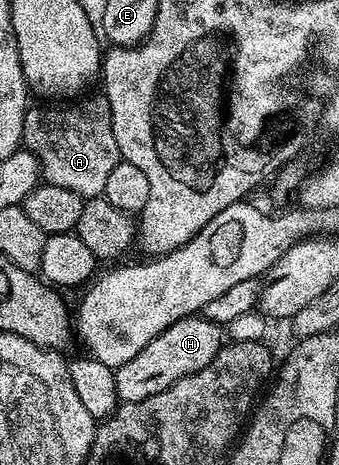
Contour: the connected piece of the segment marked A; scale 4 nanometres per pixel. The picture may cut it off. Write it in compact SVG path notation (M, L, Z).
M98 96L99 98L87 98L84 97L82 100L84 102L79 102L76 106L67 106L62 110L62 105L59 104L51 104L51 106L46 110L43 106L35 106L32 105L30 109L28 109L27 115L25 116L25 124L23 125L23 141L22 145L26 147L26 149L30 150L32 154L34 154L35 159L39 161L39 168L42 174L42 177L46 179L50 185L60 186L61 188L69 188L73 192L77 192L78 194L82 194L84 199L93 198L99 195L102 195L103 189L105 188L105 180L109 180L109 172L113 172L113 168L117 163L120 162L119 157L119 145L117 144L117 136L113 136L113 124L111 123L111 108L107 103L106 97Z

